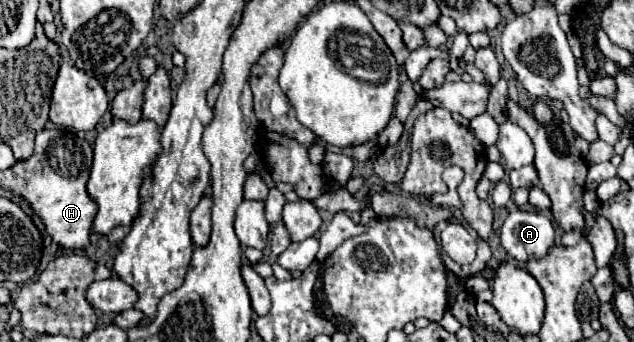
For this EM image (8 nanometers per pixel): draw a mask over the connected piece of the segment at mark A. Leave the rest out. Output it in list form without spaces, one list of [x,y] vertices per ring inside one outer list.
[[[512,210],[502,224],[502,246],[518,262],[538,260],[554,246],[552,220],[542,212]]]

